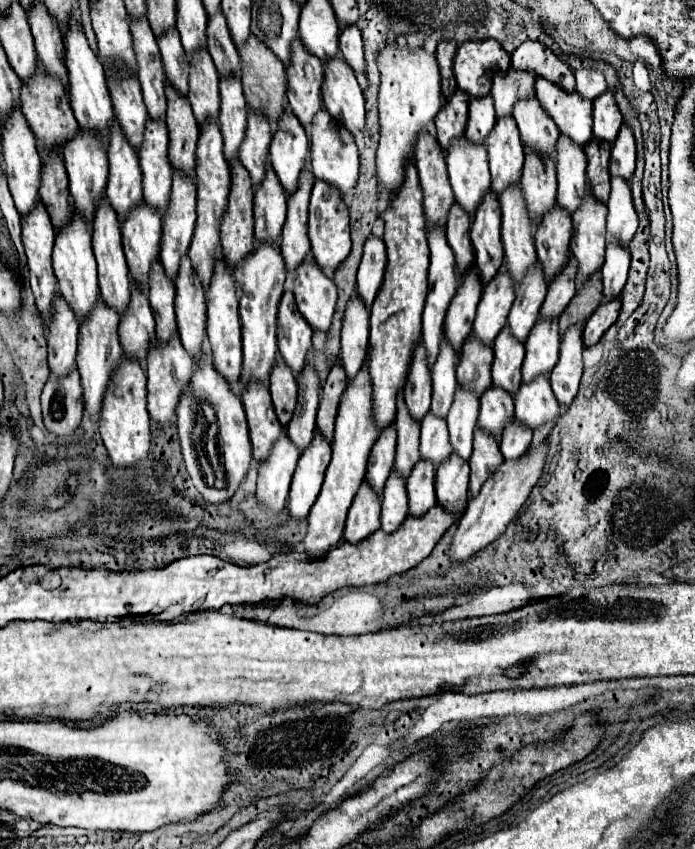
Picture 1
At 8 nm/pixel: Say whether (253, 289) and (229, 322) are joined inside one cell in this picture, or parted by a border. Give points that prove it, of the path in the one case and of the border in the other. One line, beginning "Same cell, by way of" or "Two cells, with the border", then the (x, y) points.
Two cells, with the border (238, 386), (243, 360), (241, 322), (238, 312), (240, 294)

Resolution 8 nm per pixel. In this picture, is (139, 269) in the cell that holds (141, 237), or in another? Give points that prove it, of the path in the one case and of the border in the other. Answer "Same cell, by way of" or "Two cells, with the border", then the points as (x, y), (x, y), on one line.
Same cell, by way of (142, 254)

